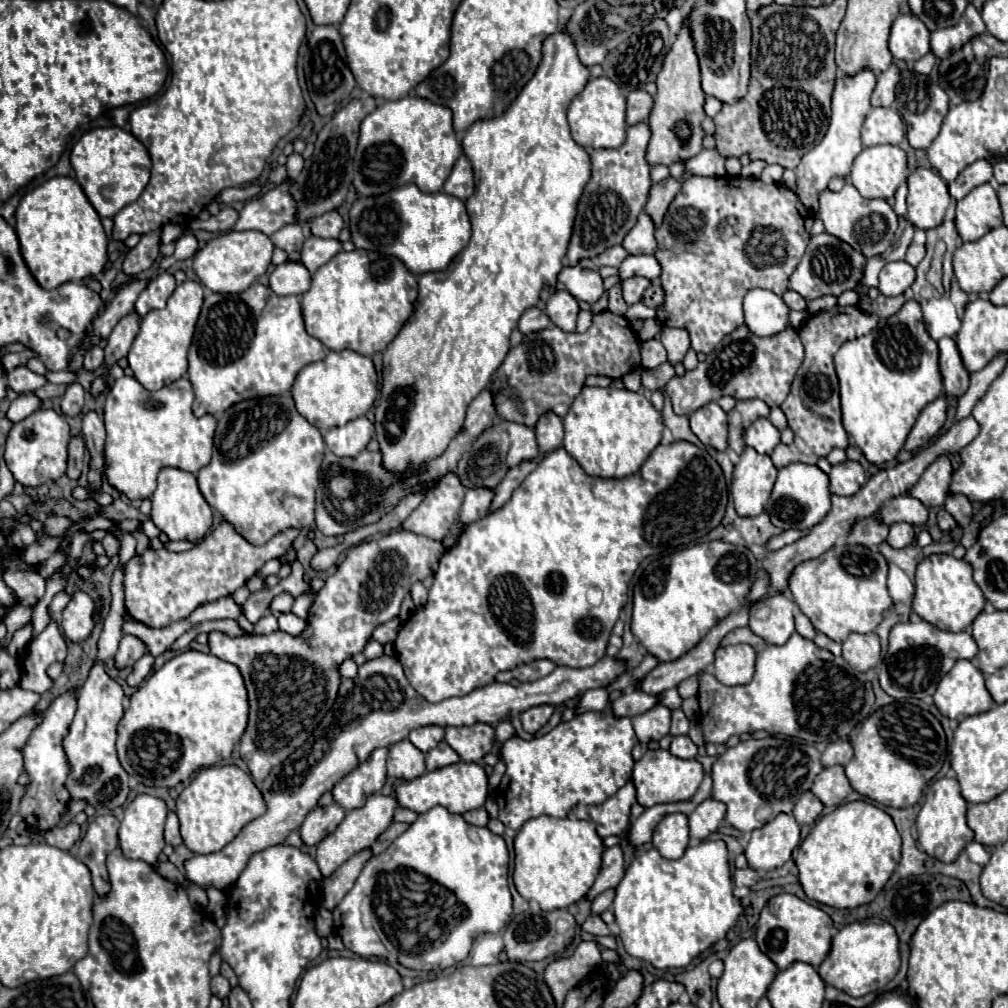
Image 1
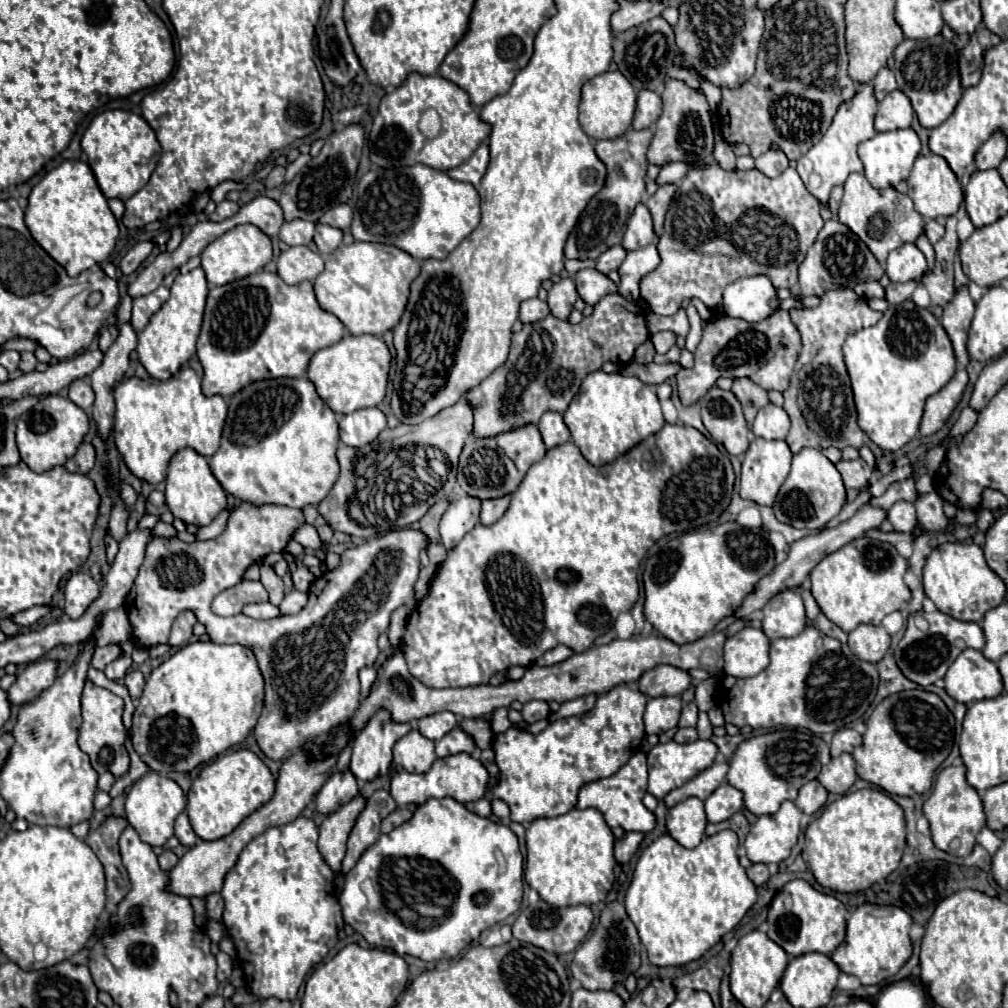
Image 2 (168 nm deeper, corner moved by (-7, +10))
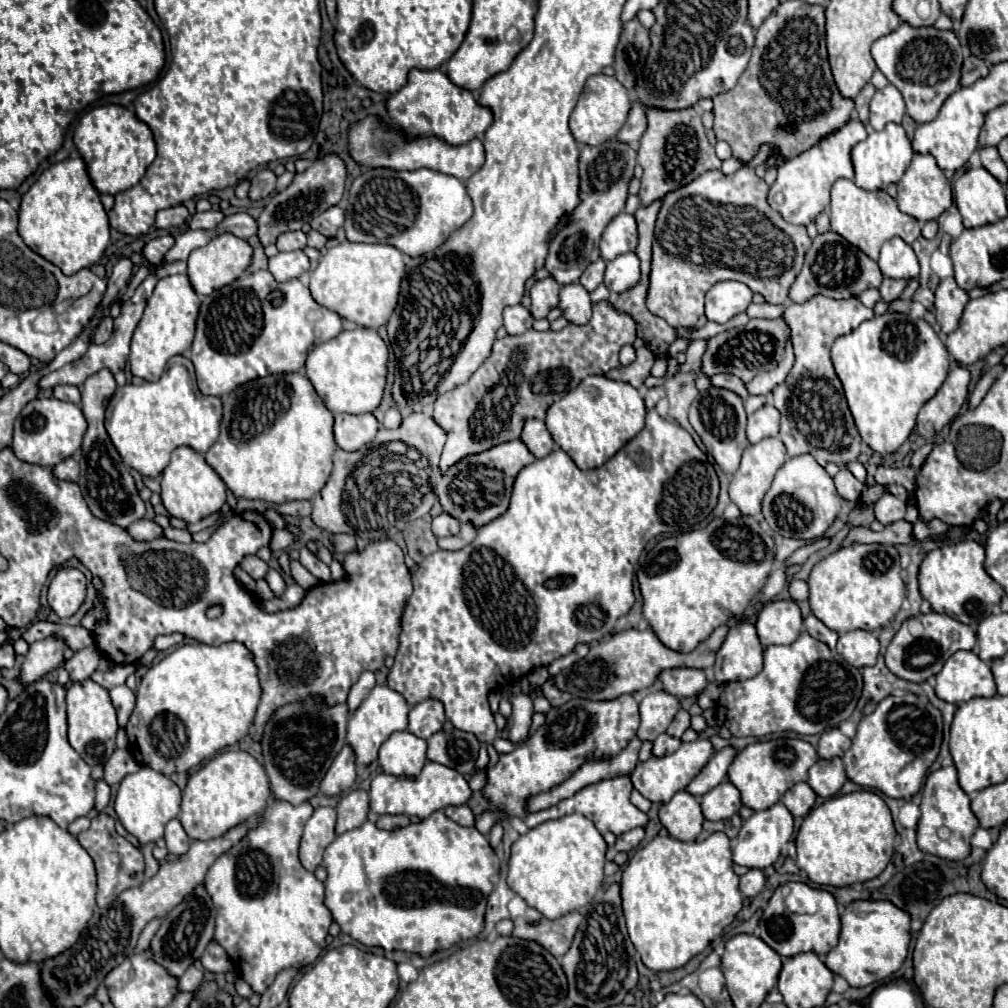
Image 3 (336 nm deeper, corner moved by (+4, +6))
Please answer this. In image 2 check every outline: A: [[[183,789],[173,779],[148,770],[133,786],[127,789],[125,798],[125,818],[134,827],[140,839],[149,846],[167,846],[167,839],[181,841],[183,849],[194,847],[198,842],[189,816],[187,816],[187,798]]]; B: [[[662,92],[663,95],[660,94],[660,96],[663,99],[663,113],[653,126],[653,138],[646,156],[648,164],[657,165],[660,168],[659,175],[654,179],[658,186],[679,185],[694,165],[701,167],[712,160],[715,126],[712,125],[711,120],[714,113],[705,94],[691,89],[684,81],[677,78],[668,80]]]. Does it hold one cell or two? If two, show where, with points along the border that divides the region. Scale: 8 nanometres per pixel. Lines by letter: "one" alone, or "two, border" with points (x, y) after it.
A: two, border (185, 812), (182, 812), (174, 821), (174, 838)
B: two, border (692, 166), (684, 161), (671, 161), (660, 168)

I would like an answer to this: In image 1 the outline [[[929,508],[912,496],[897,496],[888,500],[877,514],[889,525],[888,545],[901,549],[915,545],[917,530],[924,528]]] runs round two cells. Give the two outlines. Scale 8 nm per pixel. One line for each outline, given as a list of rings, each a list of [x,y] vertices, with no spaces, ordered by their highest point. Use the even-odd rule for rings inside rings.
[[[897,496],[888,500],[877,514],[882,516],[886,525],[903,522],[913,525],[917,530],[924,528],[929,518],[929,508],[912,496]]]
[[[893,523],[889,525],[889,534],[886,539],[888,545],[901,549],[915,545],[917,529],[909,523]]]

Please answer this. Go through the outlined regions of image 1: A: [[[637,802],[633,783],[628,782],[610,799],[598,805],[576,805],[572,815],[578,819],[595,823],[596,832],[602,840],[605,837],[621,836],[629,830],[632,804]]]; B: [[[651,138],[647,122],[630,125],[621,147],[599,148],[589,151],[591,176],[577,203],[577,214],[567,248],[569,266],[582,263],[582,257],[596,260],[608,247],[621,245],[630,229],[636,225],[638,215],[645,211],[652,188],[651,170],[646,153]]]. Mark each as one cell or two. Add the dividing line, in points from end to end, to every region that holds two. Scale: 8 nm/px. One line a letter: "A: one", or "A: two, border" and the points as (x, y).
A: one
B: one

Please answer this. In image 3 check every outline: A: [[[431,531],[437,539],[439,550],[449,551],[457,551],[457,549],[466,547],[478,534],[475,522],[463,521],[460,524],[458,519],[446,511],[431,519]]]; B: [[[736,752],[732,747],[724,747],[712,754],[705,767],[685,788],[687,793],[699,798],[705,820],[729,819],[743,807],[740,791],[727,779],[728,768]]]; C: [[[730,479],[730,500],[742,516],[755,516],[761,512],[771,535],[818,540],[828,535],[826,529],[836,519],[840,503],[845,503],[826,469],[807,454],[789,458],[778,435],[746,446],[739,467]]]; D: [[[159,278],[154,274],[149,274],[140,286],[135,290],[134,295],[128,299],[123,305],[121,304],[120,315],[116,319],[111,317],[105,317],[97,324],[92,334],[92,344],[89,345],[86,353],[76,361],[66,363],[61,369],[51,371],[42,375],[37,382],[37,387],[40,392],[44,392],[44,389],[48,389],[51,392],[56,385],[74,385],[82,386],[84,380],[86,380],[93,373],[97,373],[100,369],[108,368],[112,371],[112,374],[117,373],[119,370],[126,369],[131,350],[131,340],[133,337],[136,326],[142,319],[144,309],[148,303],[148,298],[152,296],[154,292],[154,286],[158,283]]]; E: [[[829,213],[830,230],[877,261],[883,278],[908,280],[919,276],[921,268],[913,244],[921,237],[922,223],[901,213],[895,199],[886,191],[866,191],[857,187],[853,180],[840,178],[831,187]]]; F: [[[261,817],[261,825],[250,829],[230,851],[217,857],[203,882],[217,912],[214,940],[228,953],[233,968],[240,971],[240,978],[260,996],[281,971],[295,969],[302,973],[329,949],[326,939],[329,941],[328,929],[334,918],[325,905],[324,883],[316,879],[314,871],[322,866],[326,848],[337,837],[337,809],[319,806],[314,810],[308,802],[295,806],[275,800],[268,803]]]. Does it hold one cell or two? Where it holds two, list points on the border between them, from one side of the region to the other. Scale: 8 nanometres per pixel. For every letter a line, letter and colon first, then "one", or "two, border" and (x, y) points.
A: two, border (461, 524), (456, 534), (441, 537), (437, 540)
B: two, border (726, 779), (712, 788), (699, 798)
C: two, border (788, 457), (773, 476), (772, 482), (761, 501), (761, 511)
D: two, border (113, 320), (111, 334), (107, 339), (100, 344), (92, 343)
E: two, border (912, 246), (897, 236), (893, 236), (880, 248), (877, 260)
F: two, border (315, 810), (303, 827), (298, 848), (300, 862), (313, 873)

